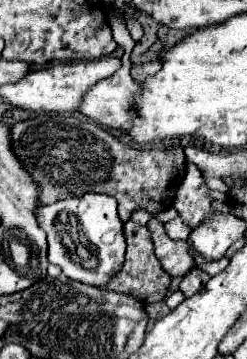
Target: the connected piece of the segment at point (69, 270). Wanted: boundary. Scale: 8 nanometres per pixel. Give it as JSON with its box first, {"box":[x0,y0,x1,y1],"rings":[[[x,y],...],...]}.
{"box":[38,193,126,287],"rings":[[[86,193],[76,199],[42,205],[42,209],[38,209],[38,217],[42,229],[48,233],[48,261],[58,265],[66,277],[104,287],[104,283],[122,269],[126,241],[114,197]]]}

